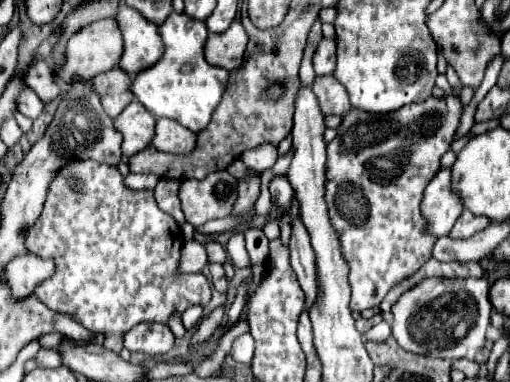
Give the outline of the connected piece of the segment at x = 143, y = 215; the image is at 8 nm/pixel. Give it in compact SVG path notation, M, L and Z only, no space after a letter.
M93 160L71 162L57 174L53 184L49 186L49 194L47 194L47 200L45 200L41 216L37 218L37 224L27 230L27 250L39 254L41 258L55 258L55 266L57 266L55 274L49 280L45 280L35 290L37 298L41 302L45 302L51 310L71 314L77 322L83 322L87 330L103 332L105 334L105 346L103 348L107 348L107 350L111 350L115 354L119 354L121 348L123 348L123 332L133 328L135 324L139 324L139 322L163 322L165 324L169 320L171 312L179 312L181 314L191 304L207 306L209 300L211 300L211 288L209 288L209 282L207 282L207 278L203 274L187 274L187 276L179 276L177 274L177 262L179 262L179 250L181 250L181 230L179 230L179 224L173 220L173 216L169 216L169 214L165 214L163 210L157 208L153 190L137 190L137 192L129 190L123 184L123 176L119 174L119 170L115 166L109 166L109 164L99 164L99 162L93 162Z

